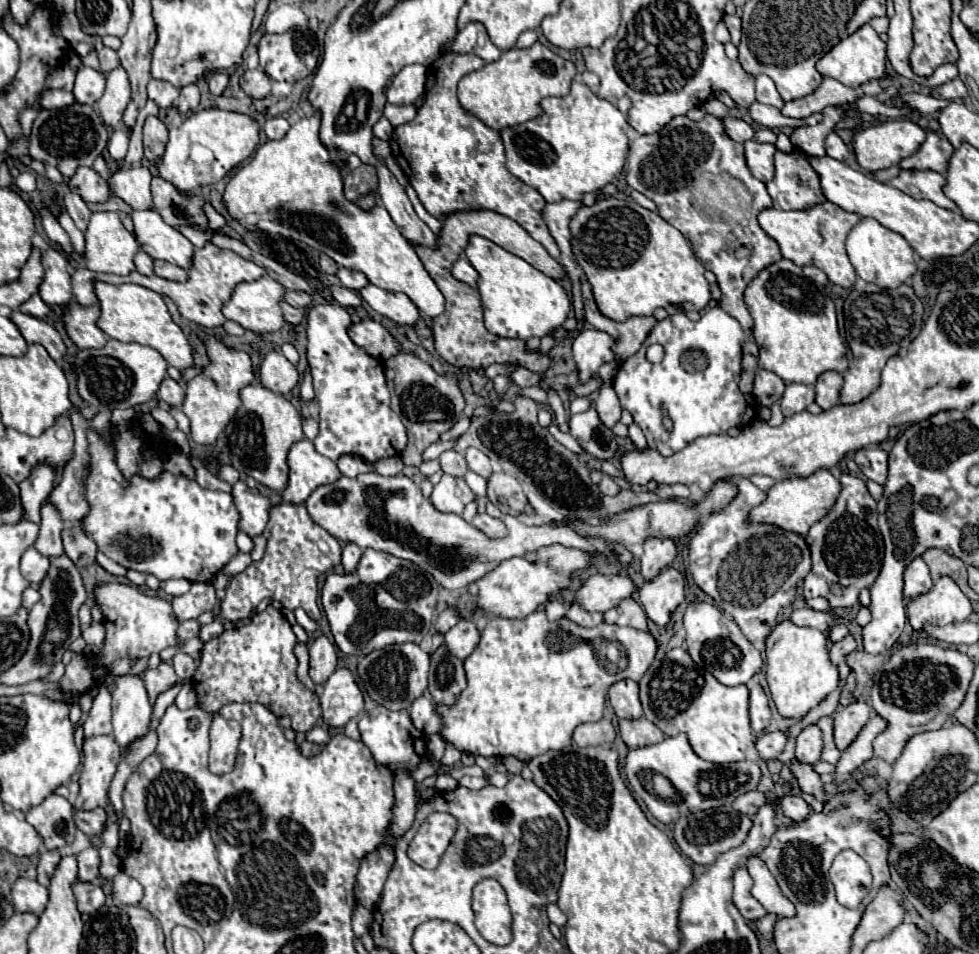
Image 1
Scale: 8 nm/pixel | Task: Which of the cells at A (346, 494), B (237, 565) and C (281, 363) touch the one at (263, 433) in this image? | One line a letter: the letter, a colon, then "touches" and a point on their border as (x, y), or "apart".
A: apart
B: apart
C: touches (270, 389)

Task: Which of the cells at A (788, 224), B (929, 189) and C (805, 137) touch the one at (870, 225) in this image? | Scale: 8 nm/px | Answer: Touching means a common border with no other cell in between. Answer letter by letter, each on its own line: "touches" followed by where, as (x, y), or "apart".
A: touches (847, 252)
B: apart
C: apart

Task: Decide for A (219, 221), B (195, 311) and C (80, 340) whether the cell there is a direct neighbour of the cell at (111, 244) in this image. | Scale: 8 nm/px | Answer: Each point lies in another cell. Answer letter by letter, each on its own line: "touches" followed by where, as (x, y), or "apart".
A: apart
B: touches (108, 272)
C: apart

